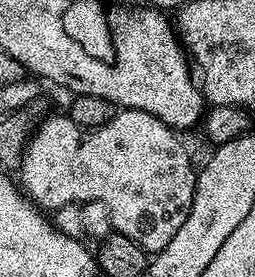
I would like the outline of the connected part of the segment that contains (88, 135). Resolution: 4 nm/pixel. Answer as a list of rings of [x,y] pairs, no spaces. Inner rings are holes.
[[[124,109],[118,110],[111,121],[107,121],[107,125],[96,127],[94,131],[83,131],[80,127],[75,125],[75,121],[71,121],[68,114],[61,113],[61,115],[50,114],[48,117],[41,120],[37,124],[35,130],[30,134],[26,144],[25,150],[19,160],[19,172],[21,171],[21,179],[19,178],[19,187],[27,196],[30,203],[38,209],[61,208],[69,204],[76,204],[78,201],[88,201],[94,199],[99,201],[109,211],[109,222],[112,230],[118,235],[127,237],[135,243],[135,245],[142,247],[146,253],[156,253],[161,251],[175,233],[178,233],[179,227],[187,220],[187,215],[192,207],[192,199],[196,193],[197,174],[195,166],[189,160],[189,155],[185,152],[185,147],[180,143],[178,132],[174,131],[172,127],[168,127],[166,123],[159,121],[156,117],[149,113],[142,111],[126,111]]]

